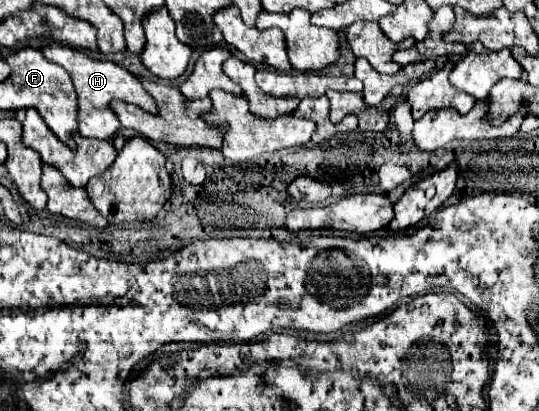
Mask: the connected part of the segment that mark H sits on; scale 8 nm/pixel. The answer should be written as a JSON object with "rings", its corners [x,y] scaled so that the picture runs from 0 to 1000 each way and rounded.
{"rings":[[[100,105],[96,114],[78,124],[85,144],[93,144],[96,153],[108,153],[111,163],[119,163],[137,202],[137,217],[145,226],[145,324],[152,333],[167,333],[167,338],[186,338],[186,343],[200,343],[208,333],[215,333],[219,314],[223,314],[223,294],[215,285],[215,275],[204,265],[204,246],[234,246],[245,255],[256,255],[260,265],[275,270],[275,275],[289,275],[293,280],[293,260],[289,246],[278,236],[278,226],[263,212],[263,202],[237,178],[234,168],[219,163],[208,148],[182,148],[182,144],[167,144],[148,124],[137,124],[115,105]]]}

